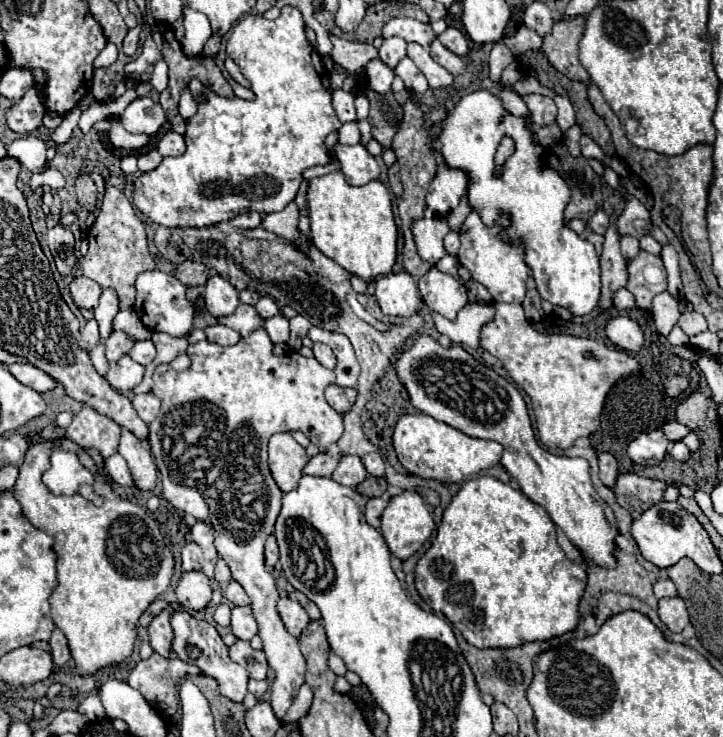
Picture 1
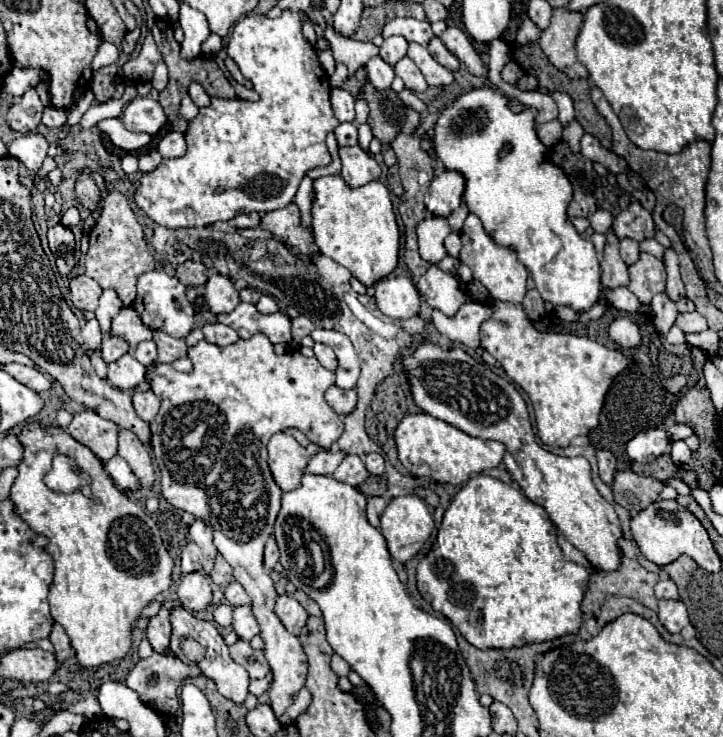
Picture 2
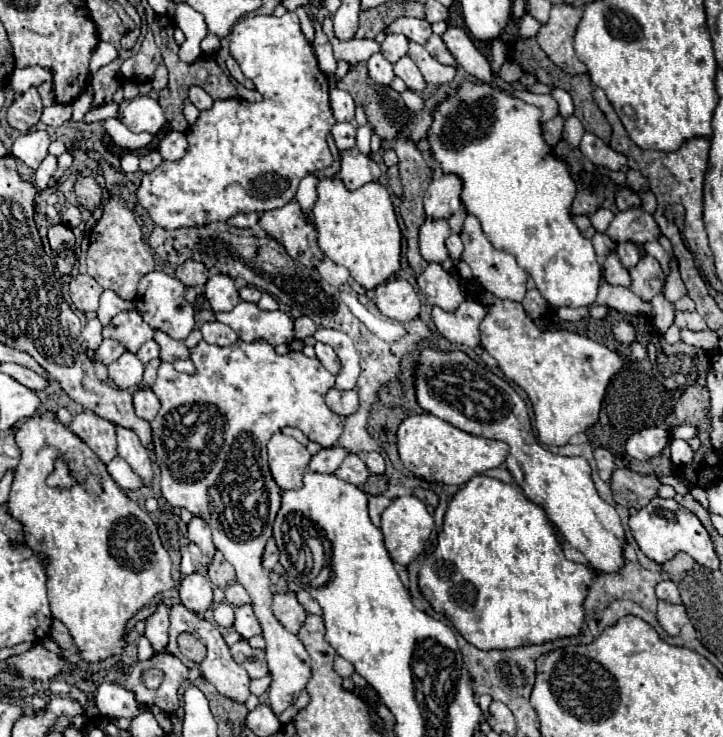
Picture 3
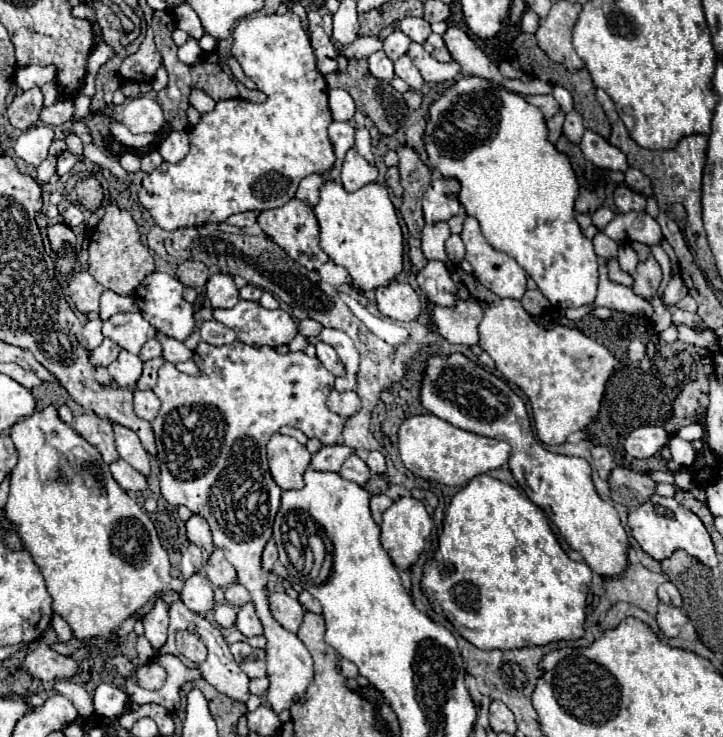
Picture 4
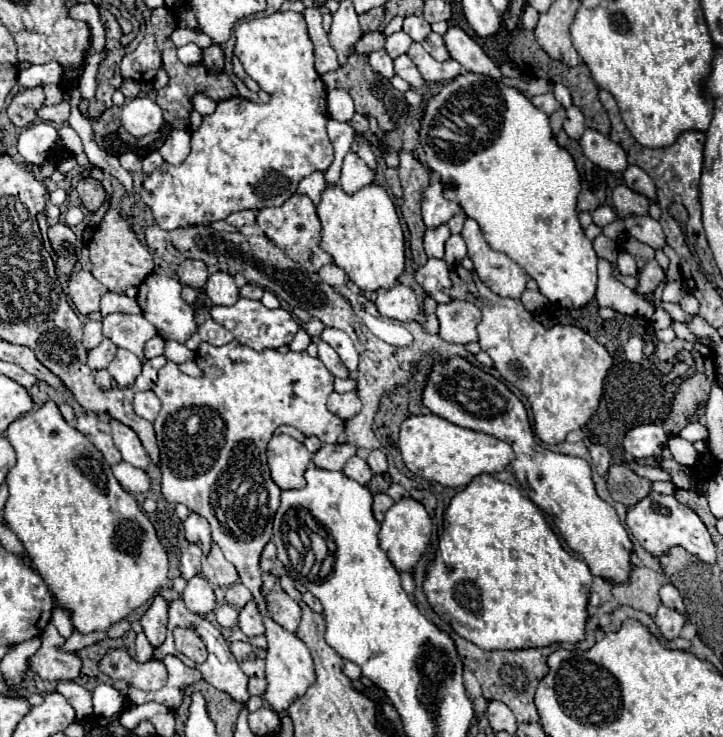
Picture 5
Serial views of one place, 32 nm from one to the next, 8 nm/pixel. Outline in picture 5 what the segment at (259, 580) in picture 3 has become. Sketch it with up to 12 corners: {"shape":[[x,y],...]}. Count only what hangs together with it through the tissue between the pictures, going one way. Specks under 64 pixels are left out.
{"shape":[[202,342],[158,370],[162,494],[210,522],[252,592],[274,712],[314,682],[270,618],[274,430],[324,444],[334,376],[306,352]]}

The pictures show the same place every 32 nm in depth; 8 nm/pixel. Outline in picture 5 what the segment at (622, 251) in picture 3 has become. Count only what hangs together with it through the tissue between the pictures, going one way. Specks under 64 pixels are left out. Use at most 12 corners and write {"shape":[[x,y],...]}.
{"shape":[[620,250],[618,270],[622,274],[636,274],[636,258]]}

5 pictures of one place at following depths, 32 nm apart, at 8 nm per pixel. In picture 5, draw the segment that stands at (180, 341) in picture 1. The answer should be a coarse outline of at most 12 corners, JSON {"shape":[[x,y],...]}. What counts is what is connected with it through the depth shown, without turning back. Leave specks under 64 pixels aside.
{"shape":[[164,340],[166,360],[194,360],[196,354],[176,340]]}

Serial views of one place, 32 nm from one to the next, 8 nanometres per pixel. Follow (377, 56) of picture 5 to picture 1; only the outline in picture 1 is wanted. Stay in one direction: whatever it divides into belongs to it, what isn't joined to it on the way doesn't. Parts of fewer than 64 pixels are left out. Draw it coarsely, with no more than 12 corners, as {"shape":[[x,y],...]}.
{"shape":[[368,62],[368,86],[372,92],[386,96],[394,72],[380,64]]}

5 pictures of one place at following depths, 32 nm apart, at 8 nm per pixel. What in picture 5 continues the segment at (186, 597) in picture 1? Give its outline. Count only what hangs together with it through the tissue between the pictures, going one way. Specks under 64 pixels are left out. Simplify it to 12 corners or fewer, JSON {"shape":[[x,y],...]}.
{"shape":[[202,574],[188,580],[182,600],[206,616],[216,606],[212,584]]}

